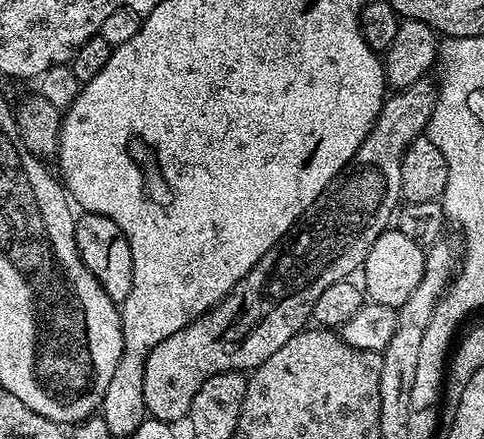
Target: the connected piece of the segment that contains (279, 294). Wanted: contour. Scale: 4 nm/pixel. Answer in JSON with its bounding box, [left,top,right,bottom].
[141,78,437,421]

